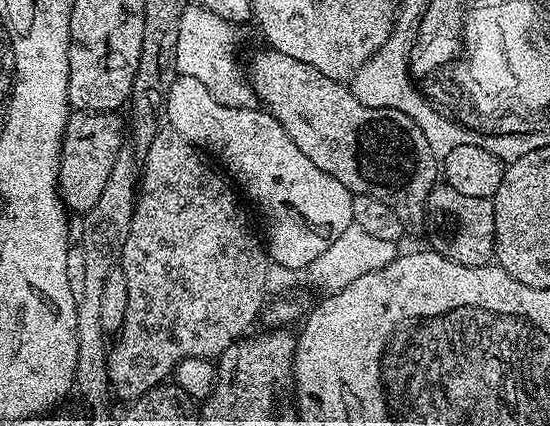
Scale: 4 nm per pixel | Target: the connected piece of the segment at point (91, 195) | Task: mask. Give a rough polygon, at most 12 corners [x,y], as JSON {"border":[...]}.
{"border":[[74,111],[58,189],[71,212],[100,201],[124,149],[120,116]]}

